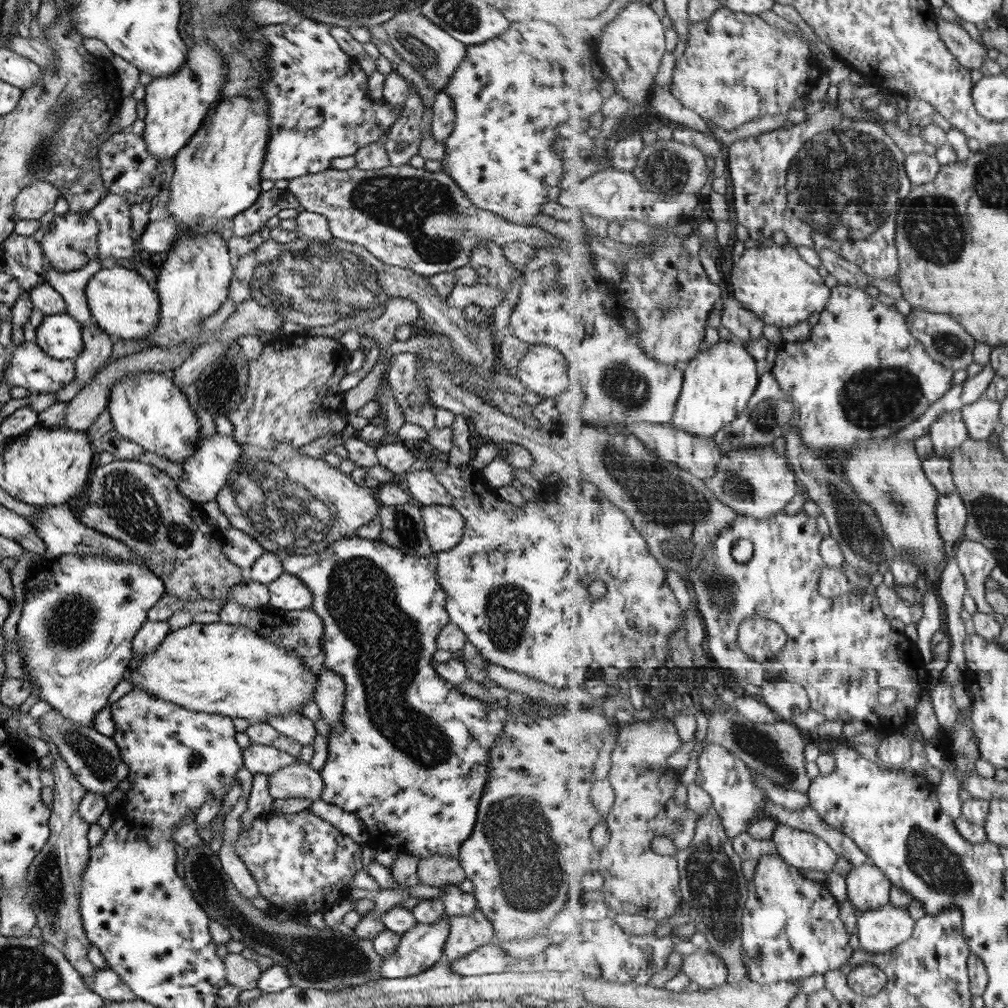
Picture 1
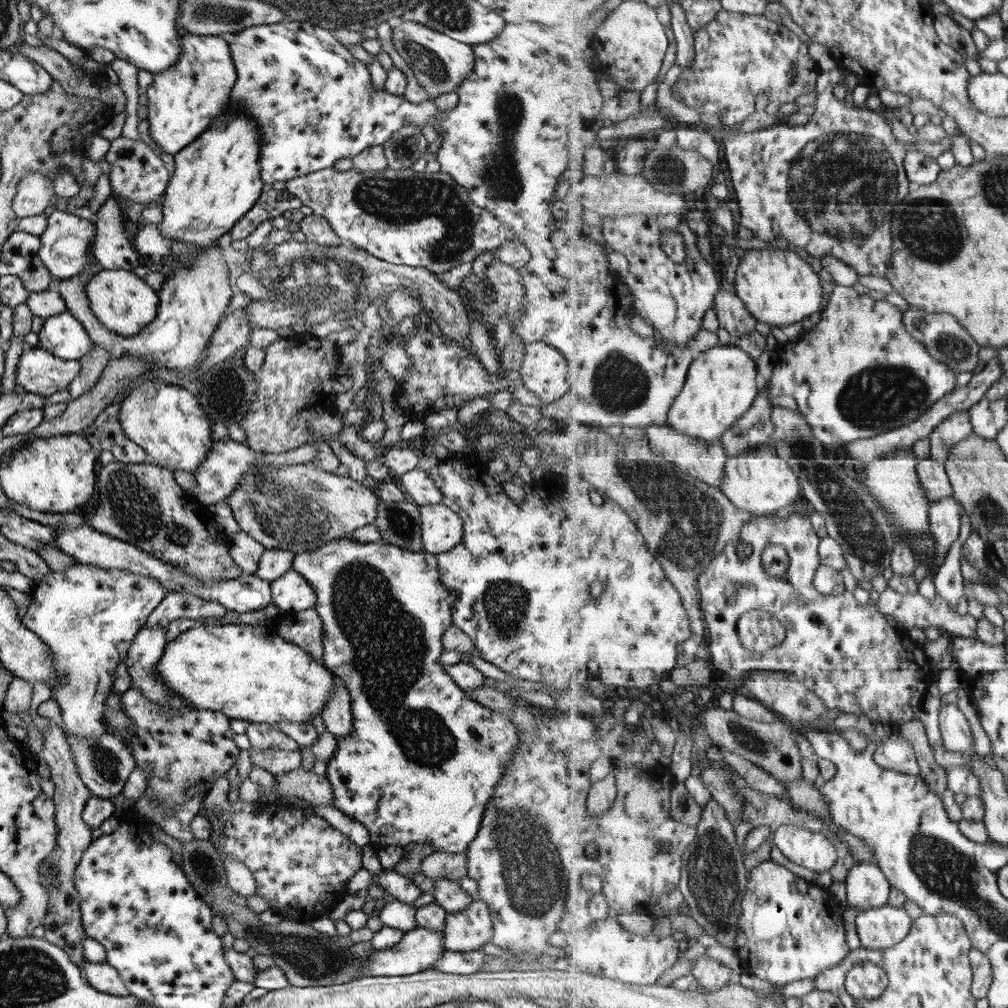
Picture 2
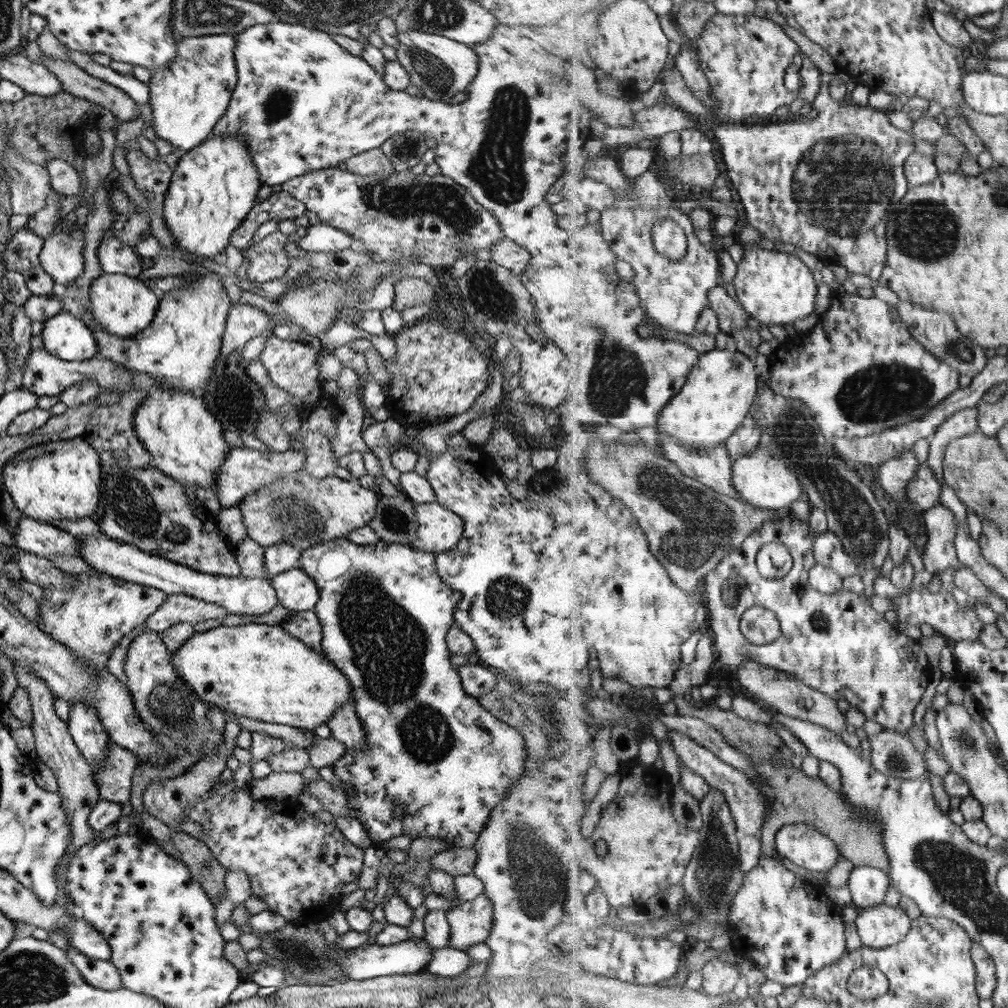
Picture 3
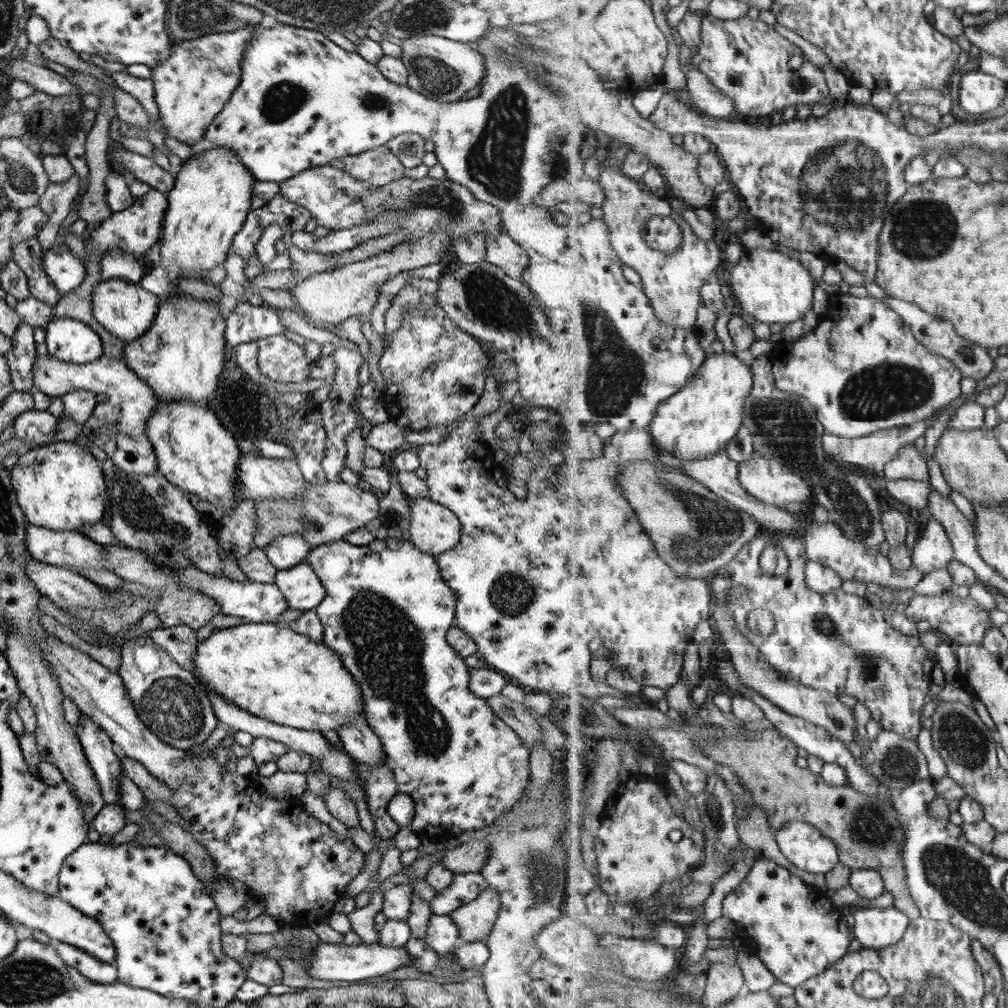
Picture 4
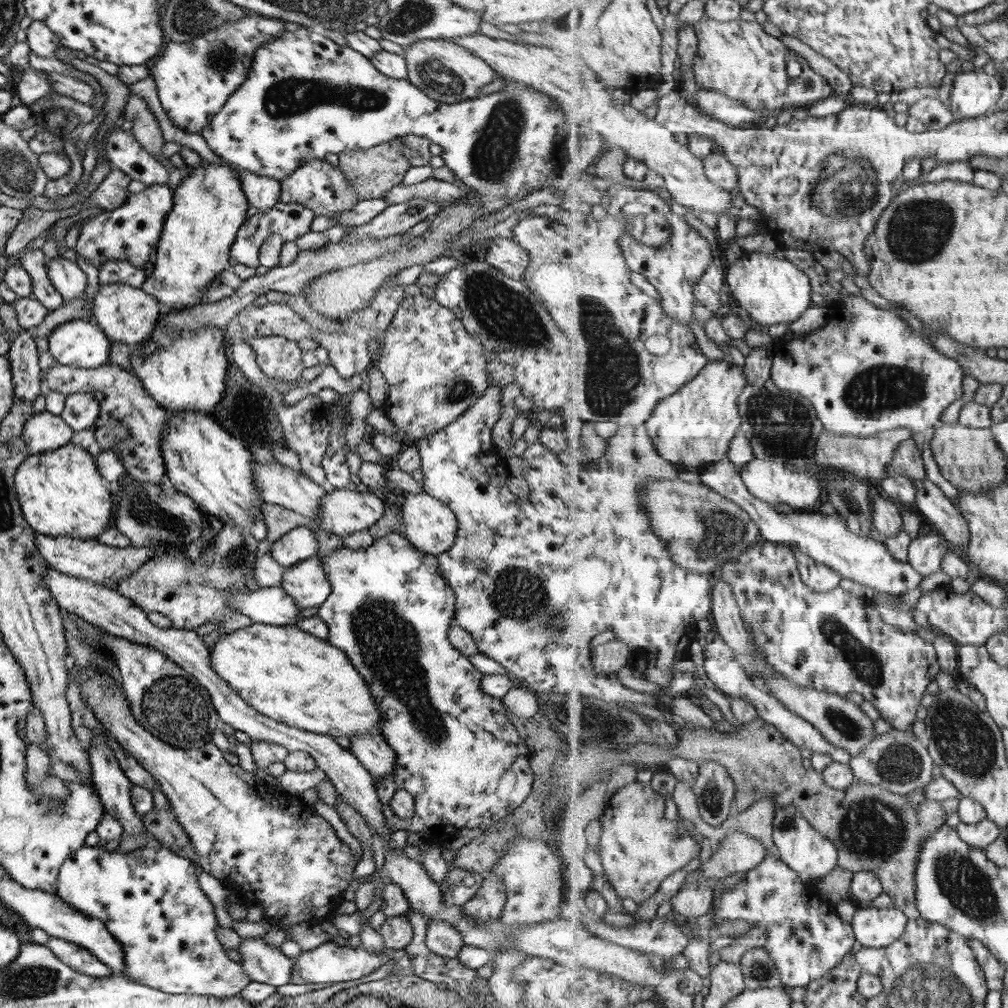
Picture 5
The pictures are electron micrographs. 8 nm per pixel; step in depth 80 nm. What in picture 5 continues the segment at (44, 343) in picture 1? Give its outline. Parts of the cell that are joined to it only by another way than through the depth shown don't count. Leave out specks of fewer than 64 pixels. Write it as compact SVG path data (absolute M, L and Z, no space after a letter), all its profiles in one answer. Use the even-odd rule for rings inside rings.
M82 319L63 322L47 337L47 351L58 364L99 368L108 361L110 342L96 324Z

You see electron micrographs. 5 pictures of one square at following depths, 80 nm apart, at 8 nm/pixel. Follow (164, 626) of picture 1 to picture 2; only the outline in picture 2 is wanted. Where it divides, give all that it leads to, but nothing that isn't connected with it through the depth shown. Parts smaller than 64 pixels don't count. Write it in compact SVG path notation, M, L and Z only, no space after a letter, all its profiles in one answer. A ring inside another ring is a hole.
M144 625L135 633L124 658L127 674L129 674L132 680L129 689L139 689L148 701L161 706L170 706L170 709L197 709L195 706L187 704L186 700L183 700L180 696L173 694L173 690L166 688L162 684L160 676L156 674L156 662L161 656L166 641L165 629L163 627L148 627Z

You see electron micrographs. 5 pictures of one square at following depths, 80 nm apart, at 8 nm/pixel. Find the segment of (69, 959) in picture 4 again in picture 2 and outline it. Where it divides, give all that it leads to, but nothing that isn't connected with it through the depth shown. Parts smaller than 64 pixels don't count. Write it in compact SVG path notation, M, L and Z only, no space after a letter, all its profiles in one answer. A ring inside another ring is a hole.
M82 962L82 975L97 992L113 996L127 996L130 992L122 983L117 971L105 962Z

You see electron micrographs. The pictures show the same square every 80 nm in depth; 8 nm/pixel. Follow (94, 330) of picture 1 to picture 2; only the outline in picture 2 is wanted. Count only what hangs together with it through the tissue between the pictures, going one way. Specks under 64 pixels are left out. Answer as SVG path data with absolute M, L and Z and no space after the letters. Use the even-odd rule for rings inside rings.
M92 344L91 350L77 362L81 365L79 374L76 378L72 378L71 382L65 384L71 399L76 399L80 394L95 385L95 382L99 380L102 369L109 362L109 356L103 348L99 348L97 344Z

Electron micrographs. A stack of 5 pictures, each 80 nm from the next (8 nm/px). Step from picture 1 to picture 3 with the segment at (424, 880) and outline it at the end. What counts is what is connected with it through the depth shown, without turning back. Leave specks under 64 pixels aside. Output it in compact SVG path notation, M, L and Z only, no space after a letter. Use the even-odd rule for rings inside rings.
M474 846L469 848L446 849L430 859L430 868L450 874L452 877L472 872L477 860Z

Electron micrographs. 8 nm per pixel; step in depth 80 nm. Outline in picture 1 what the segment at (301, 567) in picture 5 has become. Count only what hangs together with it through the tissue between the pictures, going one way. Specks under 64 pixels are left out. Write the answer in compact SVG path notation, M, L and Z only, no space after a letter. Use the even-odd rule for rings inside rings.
M281 573L269 582L268 604L279 610L305 610L311 608L312 595L309 589L292 574Z

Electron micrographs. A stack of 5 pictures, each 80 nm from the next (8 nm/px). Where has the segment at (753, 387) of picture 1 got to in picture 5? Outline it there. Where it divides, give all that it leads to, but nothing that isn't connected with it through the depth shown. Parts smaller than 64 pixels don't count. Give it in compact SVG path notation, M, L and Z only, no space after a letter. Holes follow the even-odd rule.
M728 356L717 362L708 362L691 383L661 400L645 424L657 453L675 466L680 464L698 473L707 465L727 457L737 428L743 421L739 397L748 386L744 368L735 366Z

